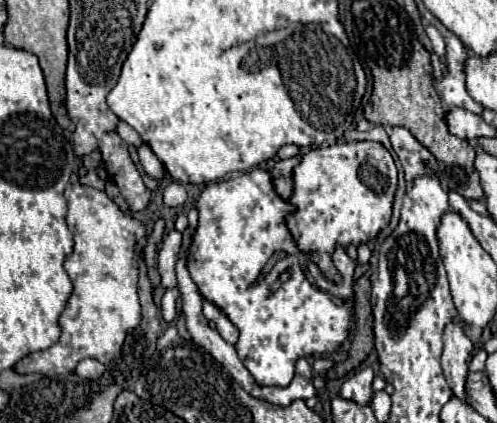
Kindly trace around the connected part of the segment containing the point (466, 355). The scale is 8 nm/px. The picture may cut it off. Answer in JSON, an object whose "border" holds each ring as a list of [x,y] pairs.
{"border":[[[450,324],[446,328],[442,370],[450,390],[462,402],[466,402],[466,380],[468,380],[468,364],[470,364],[472,348],[474,346],[462,328],[456,328],[456,324]]]}

